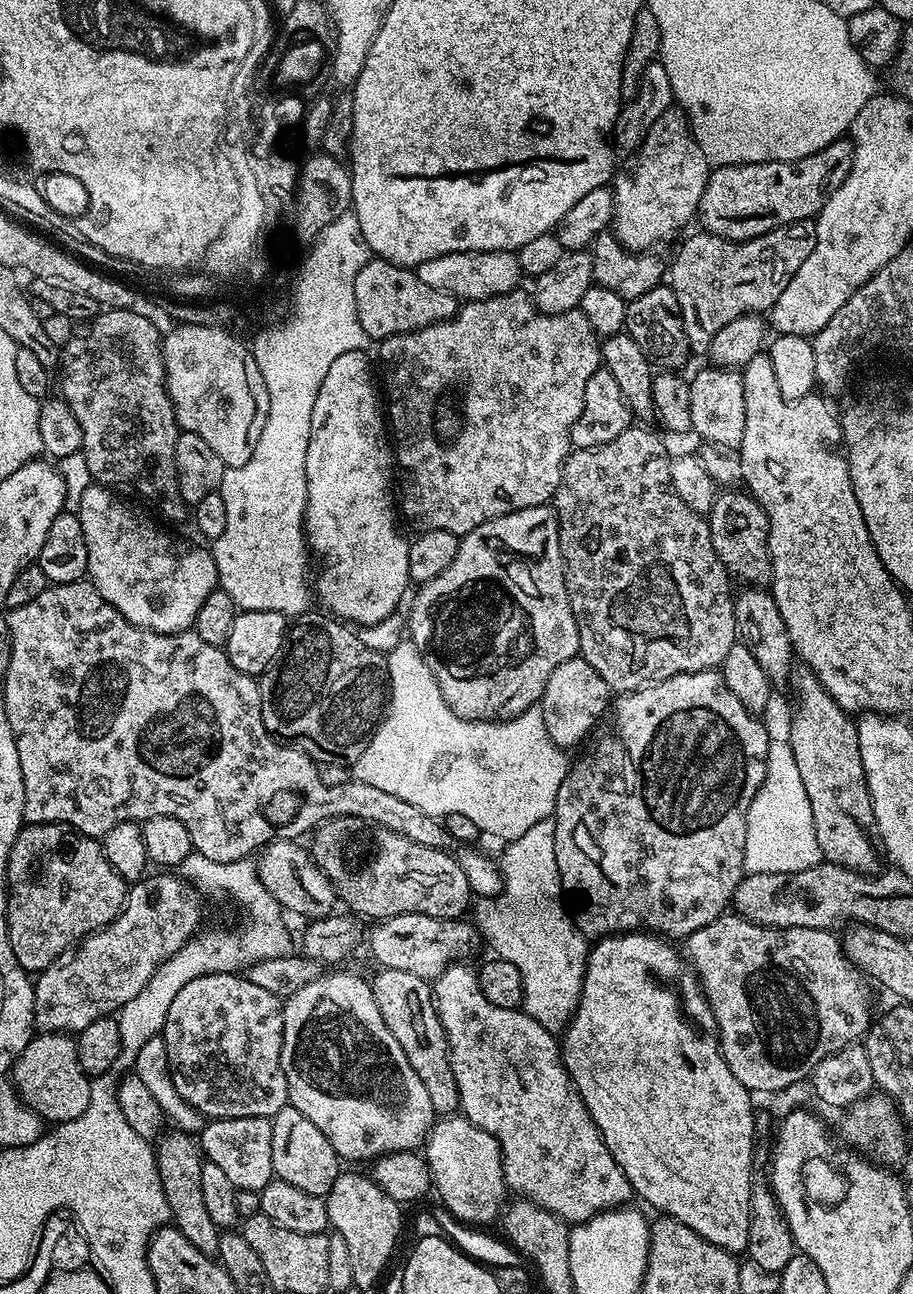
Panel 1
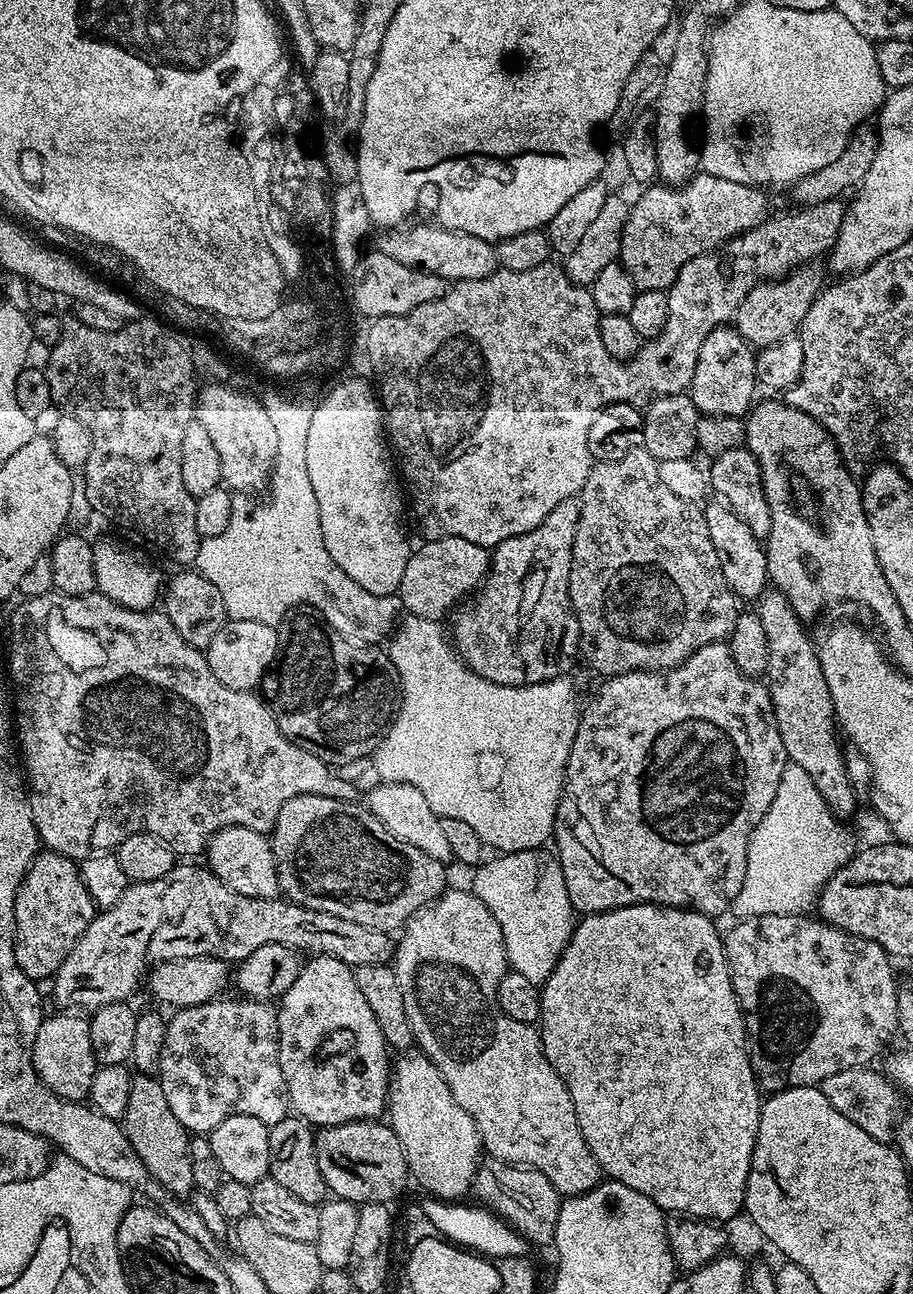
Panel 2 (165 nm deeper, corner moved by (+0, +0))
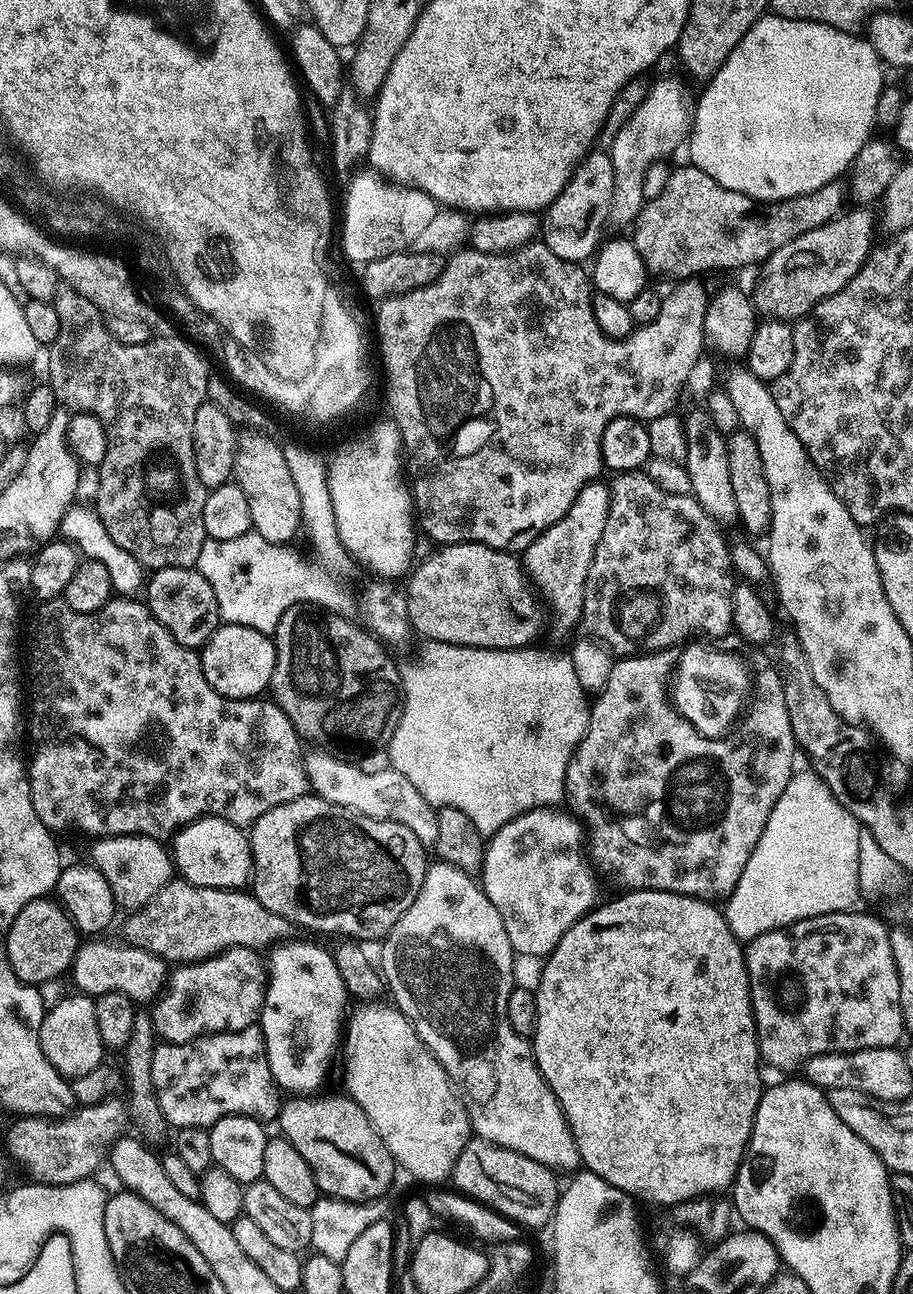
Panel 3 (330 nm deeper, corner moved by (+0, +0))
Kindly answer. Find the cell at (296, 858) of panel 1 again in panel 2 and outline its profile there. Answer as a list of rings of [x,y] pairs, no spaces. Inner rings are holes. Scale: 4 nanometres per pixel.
[[[223,828],[212,838],[206,849],[210,871],[230,890],[246,898],[275,900],[281,895],[280,875],[272,853],[269,837],[249,828]],[[212,863],[212,864],[211,864]]]

